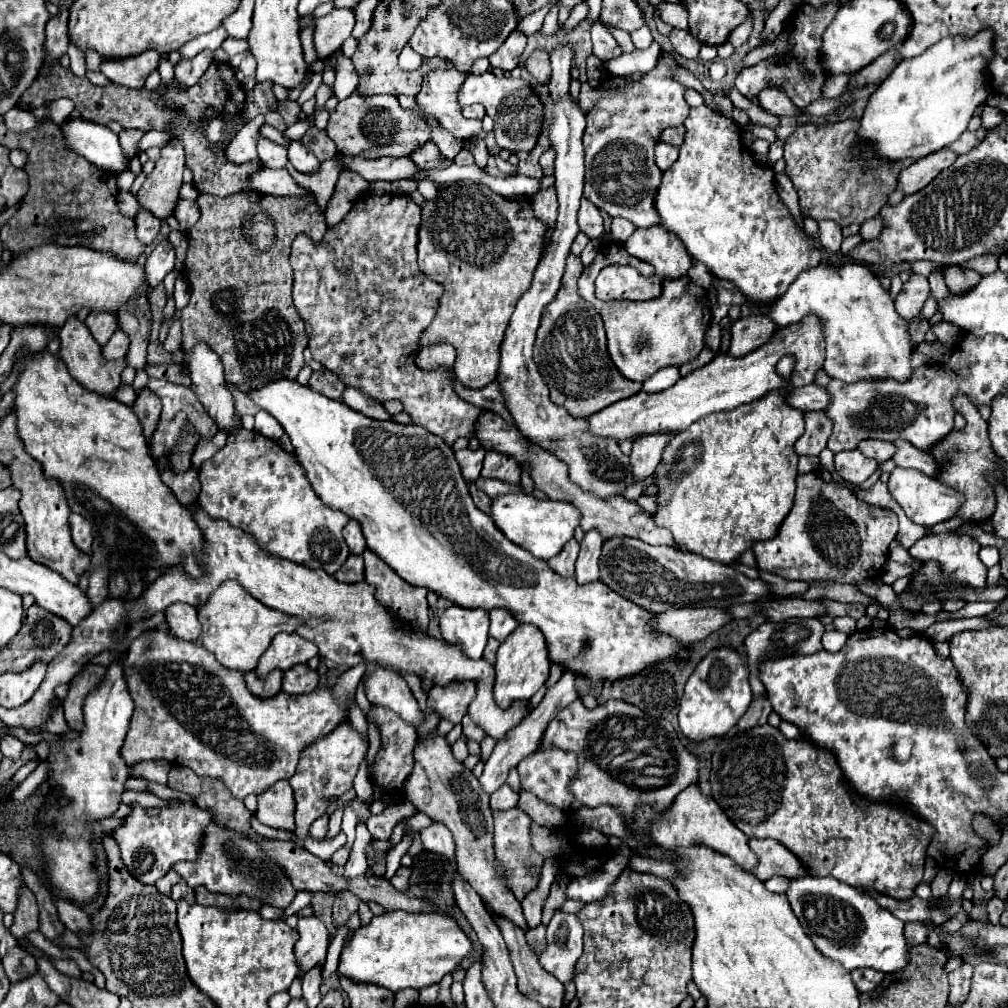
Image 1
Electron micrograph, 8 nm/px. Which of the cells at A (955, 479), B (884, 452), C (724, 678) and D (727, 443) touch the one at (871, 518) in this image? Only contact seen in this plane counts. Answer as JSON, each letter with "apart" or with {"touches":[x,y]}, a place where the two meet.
{"A":"apart","B":"apart","C":"apart","D":{"touches":[783,520]}}

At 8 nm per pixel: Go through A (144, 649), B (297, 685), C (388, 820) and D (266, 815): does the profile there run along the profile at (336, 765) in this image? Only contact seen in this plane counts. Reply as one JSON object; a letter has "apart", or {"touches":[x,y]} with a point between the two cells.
{"A":{"touches":[313,744]},"B":"apart","C":"apart","D":{"touches":[295,804]}}

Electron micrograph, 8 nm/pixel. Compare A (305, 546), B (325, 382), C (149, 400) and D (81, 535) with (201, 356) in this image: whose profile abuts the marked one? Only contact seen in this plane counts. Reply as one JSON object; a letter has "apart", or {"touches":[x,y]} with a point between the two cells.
{"A":{"touches":[234,432]},"B":"apart","C":"apart","D":"apart"}

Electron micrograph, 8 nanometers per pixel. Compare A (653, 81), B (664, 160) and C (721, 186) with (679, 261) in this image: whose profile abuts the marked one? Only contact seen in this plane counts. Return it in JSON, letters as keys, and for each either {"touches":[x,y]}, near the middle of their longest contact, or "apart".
{"A":{"touches":[647,227]},"B":"apart","C":{"touches":[679,239]}}

